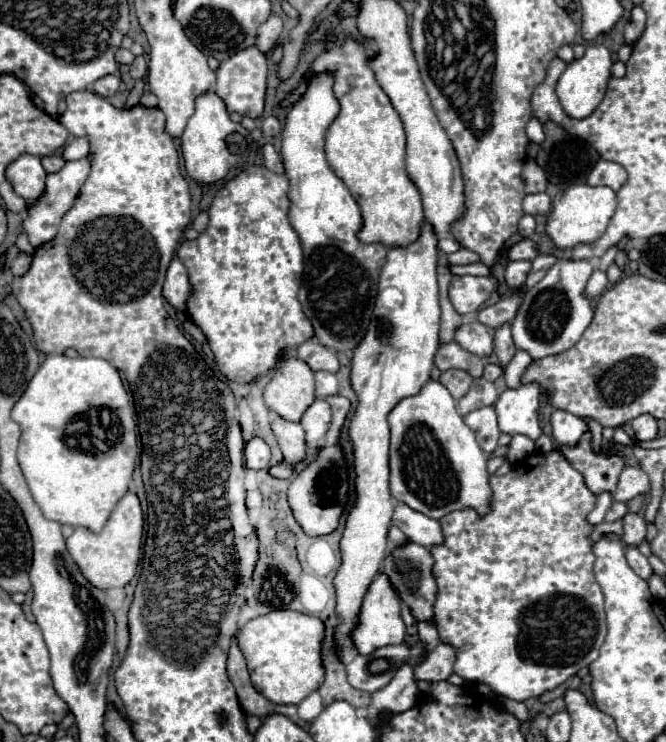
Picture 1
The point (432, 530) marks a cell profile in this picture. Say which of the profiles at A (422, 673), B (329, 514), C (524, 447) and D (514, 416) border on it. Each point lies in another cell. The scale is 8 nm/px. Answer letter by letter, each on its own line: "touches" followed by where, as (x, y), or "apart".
A: apart
B: apart
C: apart
D: apart

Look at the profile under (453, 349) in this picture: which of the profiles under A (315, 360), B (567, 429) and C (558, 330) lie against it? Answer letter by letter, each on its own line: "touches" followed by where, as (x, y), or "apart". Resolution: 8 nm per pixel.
A: apart
B: apart
C: apart

